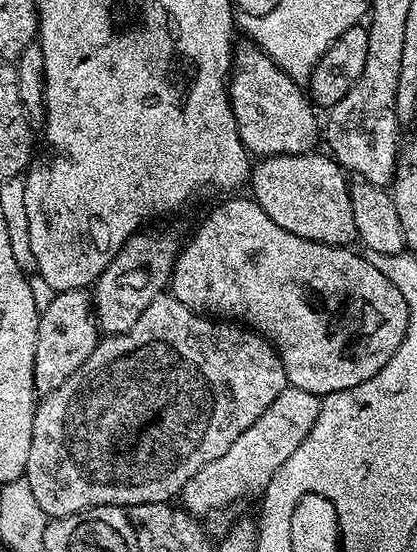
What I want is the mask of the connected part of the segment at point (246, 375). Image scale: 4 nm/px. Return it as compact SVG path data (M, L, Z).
M161 295L154 299L154 303L150 303L150 307L146 307L146 311L142 311L138 323L134 323L130 331L105 336L94 347L90 359L86 359L86 363L82 363L82 367L78 367L78 371L74 371L74 375L62 383L62 387L39 398L30 439L30 459L26 459L24 477L34 491L34 499L38 499L38 505L49 519L77 513L90 505L162 505L171 502L171 497L175 498L184 484L195 473L202 471L202 467L206 467L206 463L214 463L218 455L226 455L226 451L230 451L230 443L234 443L234 439L238 439L238 435L242 435L242 431L246 431L246 427L250 427L250 423L254 423L254 419L258 419L258 415L262 415L262 411L266 411L288 386L282 359L271 341L239 324L221 323L194 313L176 297Z

